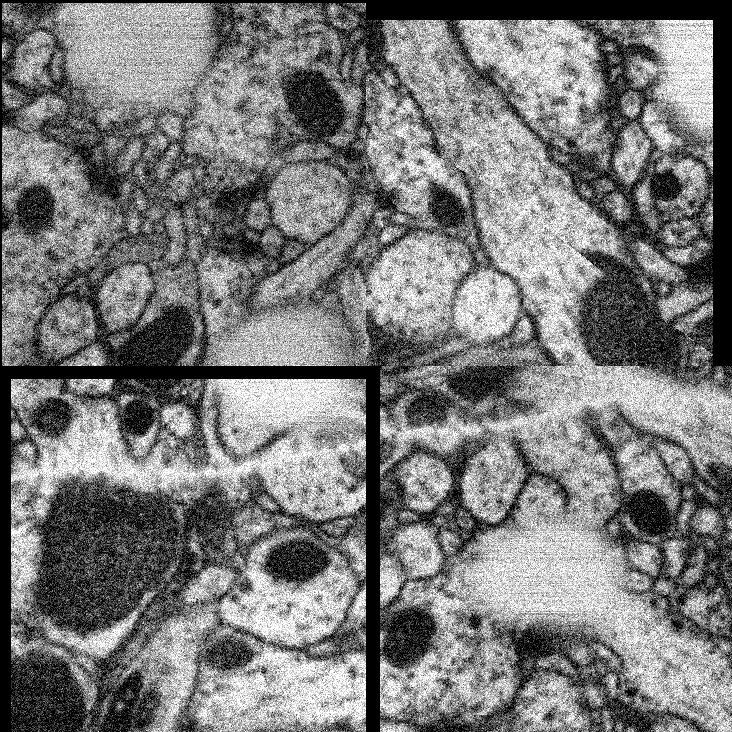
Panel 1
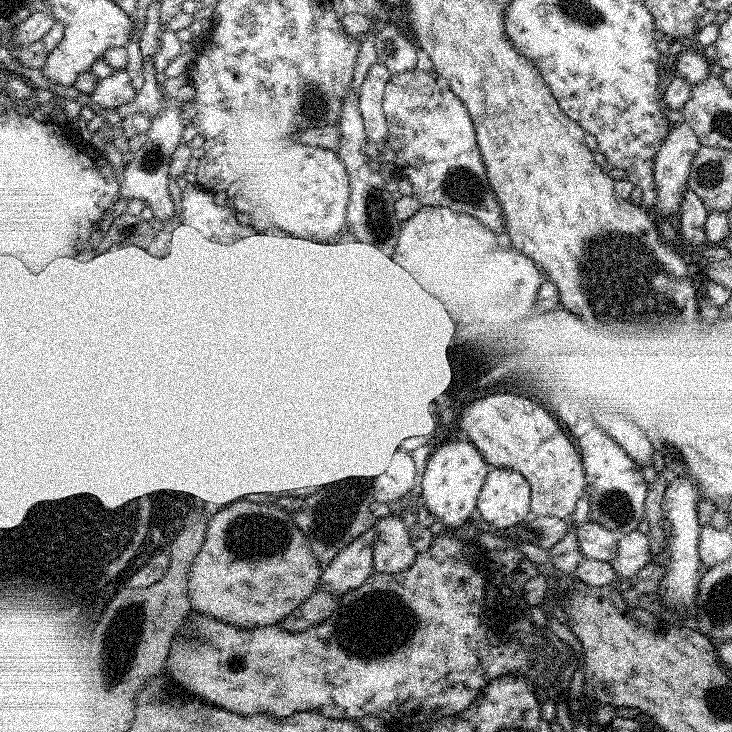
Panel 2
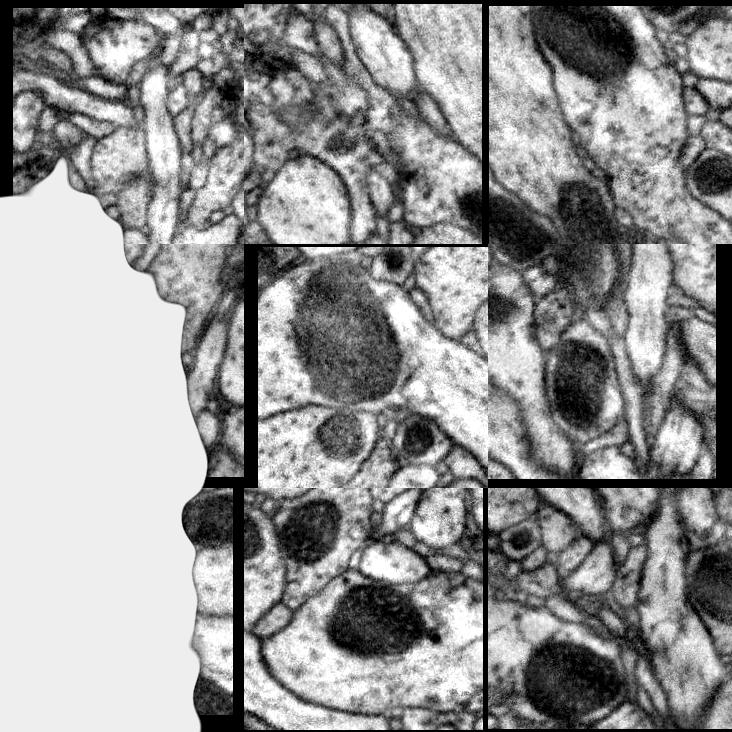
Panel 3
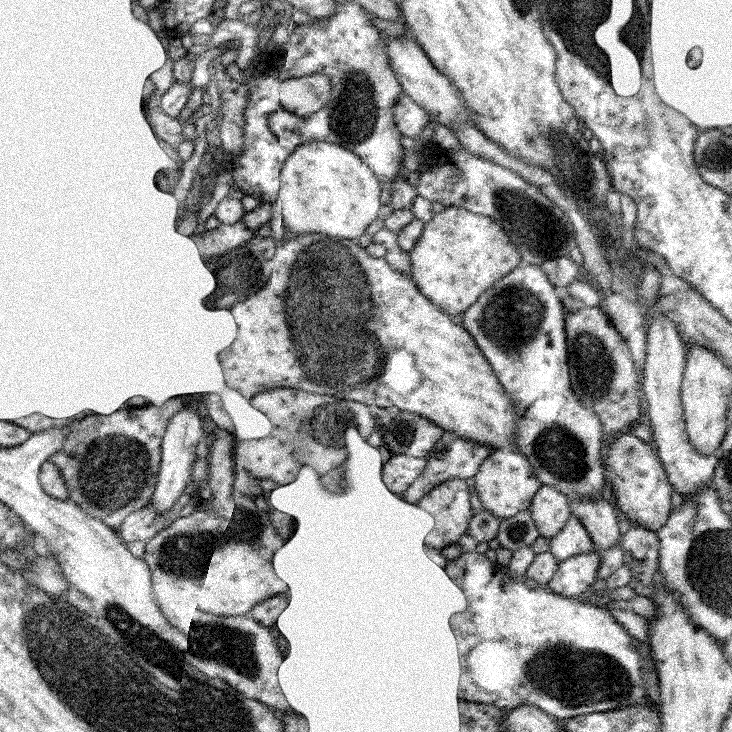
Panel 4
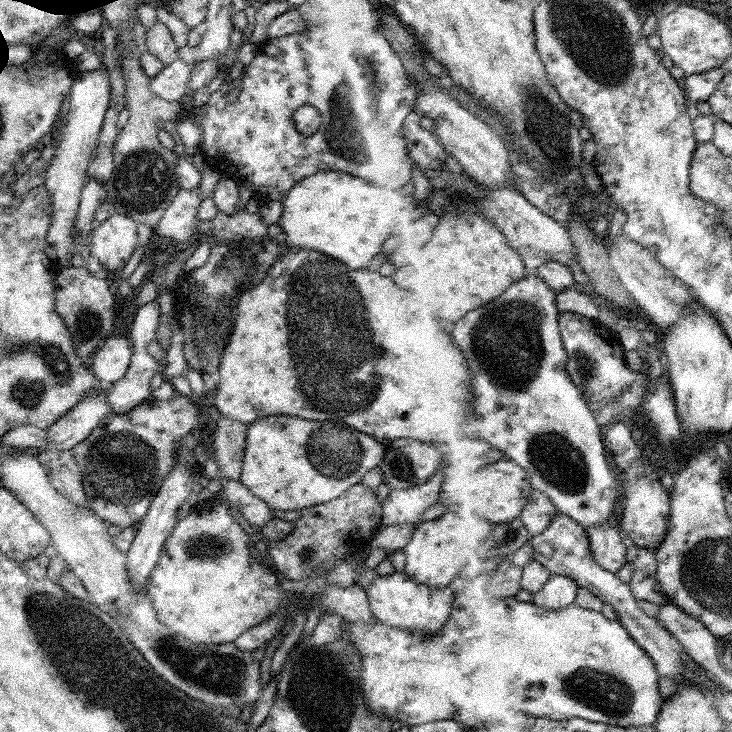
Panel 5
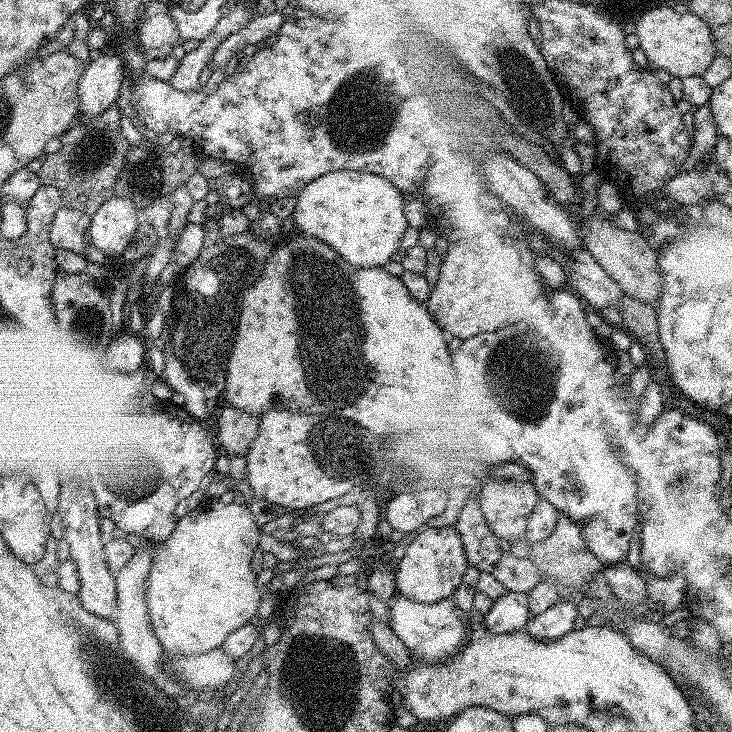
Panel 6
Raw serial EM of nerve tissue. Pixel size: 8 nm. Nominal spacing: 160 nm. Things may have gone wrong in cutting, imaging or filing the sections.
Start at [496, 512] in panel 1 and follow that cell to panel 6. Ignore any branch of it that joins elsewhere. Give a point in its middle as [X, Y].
[432, 566]

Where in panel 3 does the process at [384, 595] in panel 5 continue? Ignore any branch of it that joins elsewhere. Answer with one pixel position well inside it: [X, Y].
[392, 563]

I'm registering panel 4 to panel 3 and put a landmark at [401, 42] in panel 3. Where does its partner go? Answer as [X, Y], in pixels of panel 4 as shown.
[411, 24]

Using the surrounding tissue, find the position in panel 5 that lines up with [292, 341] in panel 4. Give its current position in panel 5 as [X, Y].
[291, 365]

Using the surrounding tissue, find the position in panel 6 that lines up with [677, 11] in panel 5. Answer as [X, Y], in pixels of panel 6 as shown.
[675, 13]

